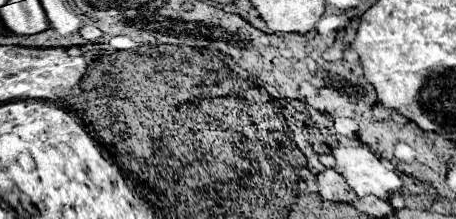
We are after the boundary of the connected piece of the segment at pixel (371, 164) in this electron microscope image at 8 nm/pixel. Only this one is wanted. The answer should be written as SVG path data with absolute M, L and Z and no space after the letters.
M336 147L334 157L334 169L360 197L372 193L380 199L390 199L402 193L402 179L398 173L368 147Z

